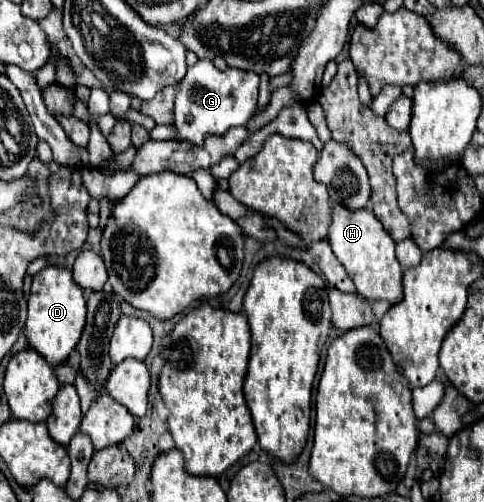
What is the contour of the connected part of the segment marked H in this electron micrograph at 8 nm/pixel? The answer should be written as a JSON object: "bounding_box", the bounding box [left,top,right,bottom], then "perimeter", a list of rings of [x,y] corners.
{"bounding_box":[330,205,402,305],"perimeter":[[[342,205],[334,207],[332,227],[330,227],[330,245],[338,261],[344,265],[348,277],[354,281],[358,293],[372,299],[386,299],[390,305],[396,305],[402,295],[402,267],[394,255],[396,243],[384,231],[382,223],[372,211],[348,211]]]}

